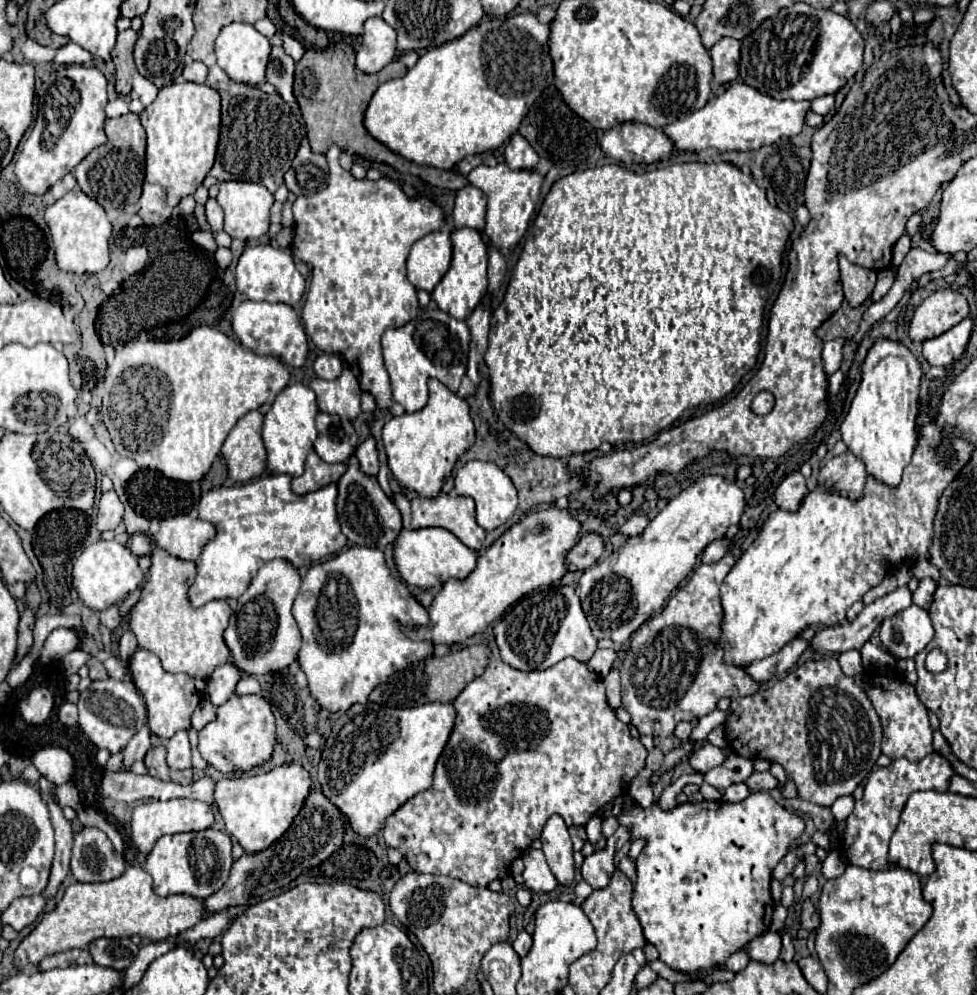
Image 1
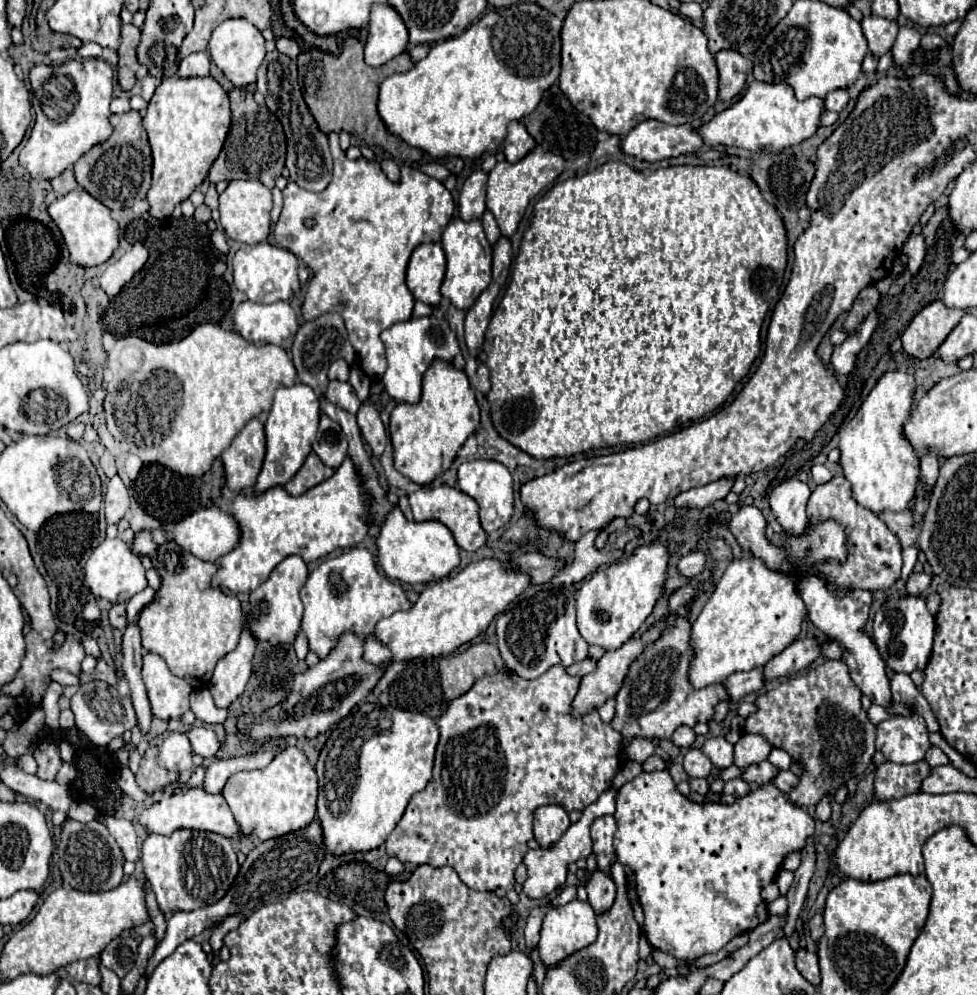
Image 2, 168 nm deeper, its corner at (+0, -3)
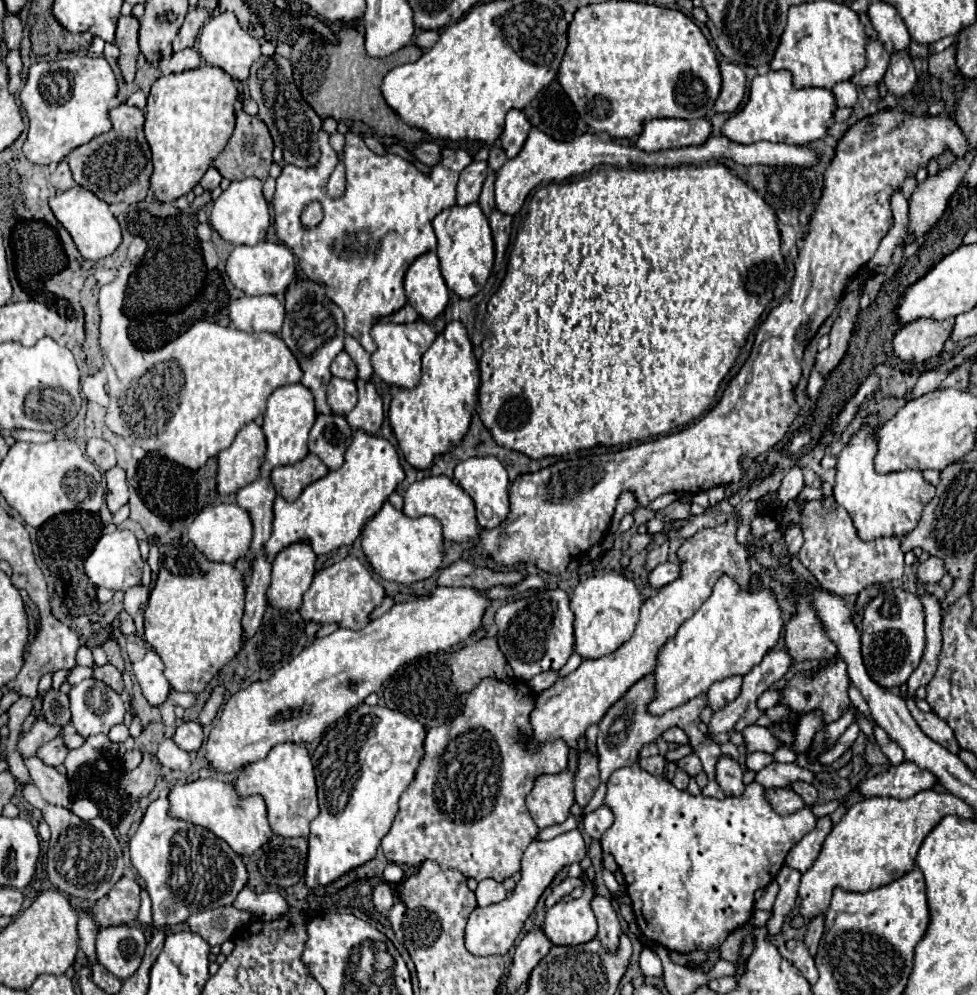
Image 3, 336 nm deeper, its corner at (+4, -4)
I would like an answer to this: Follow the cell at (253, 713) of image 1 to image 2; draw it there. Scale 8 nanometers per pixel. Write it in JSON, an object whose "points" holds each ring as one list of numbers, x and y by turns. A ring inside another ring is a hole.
{"points":[[193,725,187,731,187,737,191,741,193,753,197,753,197,755,201,755,205,759,215,757,217,749,219,749,219,739,217,739,217,735,213,733,211,727,207,727,207,725]]}

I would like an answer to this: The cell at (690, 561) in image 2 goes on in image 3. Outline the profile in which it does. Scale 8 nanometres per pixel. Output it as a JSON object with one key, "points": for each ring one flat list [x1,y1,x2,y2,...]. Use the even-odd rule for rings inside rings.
{"points":[[679,562,659,564,659,566,649,574,649,584,651,584,653,588,663,588,663,586,667,586,669,582,673,582,673,580,679,578,679,570,681,570,681,564,679,564]]}

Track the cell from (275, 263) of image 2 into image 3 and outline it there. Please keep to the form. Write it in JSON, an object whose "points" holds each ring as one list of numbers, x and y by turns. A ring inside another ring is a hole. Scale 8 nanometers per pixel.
{"points":[[259,242,255,246,235,246,227,258,227,276,235,288,243,290,247,296,283,296,295,278,295,256,283,244]]}

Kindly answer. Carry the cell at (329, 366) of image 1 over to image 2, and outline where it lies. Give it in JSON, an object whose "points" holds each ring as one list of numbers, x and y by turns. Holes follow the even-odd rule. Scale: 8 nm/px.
{"points":[[337,359,337,361,329,367,329,379,347,381,347,379,349,379,349,363,347,363,345,359]]}

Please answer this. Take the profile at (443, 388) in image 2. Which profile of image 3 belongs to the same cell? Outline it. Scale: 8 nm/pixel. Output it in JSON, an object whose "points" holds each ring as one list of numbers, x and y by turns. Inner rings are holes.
{"points":[[451,322,423,354,423,376,417,388,399,390,391,400,391,430,399,450,413,468,431,468,435,456,443,456,449,448,461,442,469,430,471,414,477,404,477,388,479,366,467,330,461,322]]}

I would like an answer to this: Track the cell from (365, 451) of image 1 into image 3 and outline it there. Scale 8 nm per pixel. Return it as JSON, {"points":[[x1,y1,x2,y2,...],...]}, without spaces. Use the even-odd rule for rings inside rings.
{"points":[[359,382,359,402,345,418,353,430,363,430,371,436,379,434,383,424,383,402,371,382]]}

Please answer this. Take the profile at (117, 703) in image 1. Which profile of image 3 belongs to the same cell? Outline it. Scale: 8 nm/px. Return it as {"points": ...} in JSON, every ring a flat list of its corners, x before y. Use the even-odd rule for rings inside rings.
{"points":[[87,678,73,686,69,692,71,702,71,722,81,736,107,734,113,726,123,724,125,704,115,690]]}

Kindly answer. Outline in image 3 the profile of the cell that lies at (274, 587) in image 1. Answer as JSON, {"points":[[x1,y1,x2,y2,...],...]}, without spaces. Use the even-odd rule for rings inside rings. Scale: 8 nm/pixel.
{"points":[[291,544,277,554,271,570,271,584,267,590,269,606,277,606,277,610,297,612,301,606,301,596,309,588,311,578,315,574,315,554,309,544]]}

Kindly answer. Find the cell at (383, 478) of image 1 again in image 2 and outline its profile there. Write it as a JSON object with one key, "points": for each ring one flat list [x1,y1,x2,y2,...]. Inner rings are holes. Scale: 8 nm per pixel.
{"points":[[389,493,393,509,385,517,377,537,377,559,383,567,385,575,391,581,401,581,409,585,431,583,447,577,459,565,459,547,451,535,451,531,441,521,407,521,398,505,398,496]]}

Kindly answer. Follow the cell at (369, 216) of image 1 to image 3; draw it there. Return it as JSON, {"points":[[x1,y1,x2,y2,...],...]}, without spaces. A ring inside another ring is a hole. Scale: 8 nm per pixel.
{"points":[[319,132,319,144,321,144,321,160,317,168,303,170,295,166,283,166,281,176,277,178,277,190,273,196,273,210,275,210,275,234,277,238,293,250,293,254,299,258,299,266,305,272,305,276,313,278,315,282,321,282,325,286,325,296,335,302,343,314,345,314,345,332,359,340,359,344,373,354,377,350,377,344,371,338,371,328,379,322,379,318,391,316,399,312,405,304,405,290,403,290,403,276,409,268,409,264,425,254,437,248,437,238,433,232,433,218,451,206,455,206,455,188,457,178,463,168,469,166,471,156,465,150,451,150,443,148,443,160,431,168,431,174,425,176,421,170,403,160,397,154,385,154,377,156,373,154,365,142,357,134,345,134,345,172,347,172,347,186,345,194,339,198,327,196,327,180,331,172,337,166,337,154,329,144,329,134],[319,200,323,204,323,220,315,230,303,230,299,216,303,208]]}

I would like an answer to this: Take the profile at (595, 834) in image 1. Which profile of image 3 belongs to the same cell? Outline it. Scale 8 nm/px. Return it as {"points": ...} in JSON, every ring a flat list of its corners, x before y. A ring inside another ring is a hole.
{"points":[[584,875,586,883,583,896,569,902,559,902,547,910,543,932,551,940,553,946,577,946,595,938,597,922,591,910,591,898,594,896,589,879]]}

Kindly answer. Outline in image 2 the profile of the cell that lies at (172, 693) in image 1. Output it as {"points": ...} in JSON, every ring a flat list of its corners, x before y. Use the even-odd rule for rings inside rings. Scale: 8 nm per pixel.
{"points":[[143,653,143,683,151,701,151,711,159,719,181,717,189,709,191,685,175,677,167,663,155,653]]}

